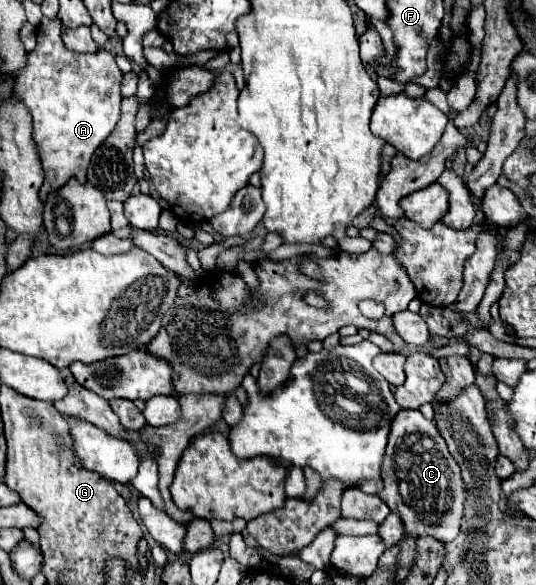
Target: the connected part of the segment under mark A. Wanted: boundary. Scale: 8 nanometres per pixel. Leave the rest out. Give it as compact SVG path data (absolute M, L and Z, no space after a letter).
M42 18L38 30L36 30L38 44L28 54L26 68L16 76L16 98L26 104L26 108L32 114L32 138L38 146L38 154L44 166L44 182L50 190L64 186L70 178L78 178L80 182L86 182L86 170L92 160L94 150L110 136L112 128L116 126L120 118L120 82L122 72L114 60L114 56L106 50L100 50L96 54L74 54L66 48L62 40L62 22L58 18Z

